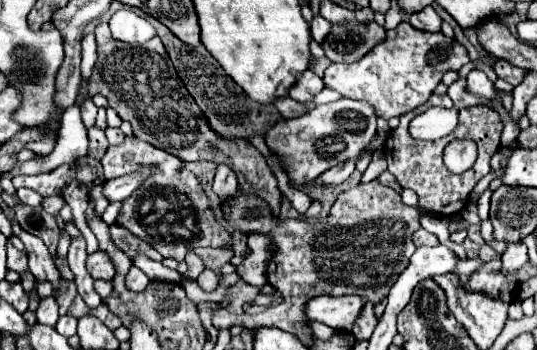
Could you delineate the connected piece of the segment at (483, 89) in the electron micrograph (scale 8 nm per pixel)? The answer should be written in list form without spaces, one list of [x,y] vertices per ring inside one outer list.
[[[470,70],[470,74],[466,76],[466,88],[468,88],[468,92],[472,92],[476,96],[502,102],[504,110],[508,112],[512,108],[512,100],[514,100],[512,92],[500,92],[500,90],[496,90],[494,82],[482,70]]]

